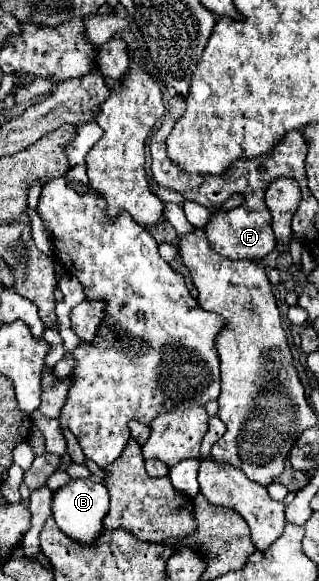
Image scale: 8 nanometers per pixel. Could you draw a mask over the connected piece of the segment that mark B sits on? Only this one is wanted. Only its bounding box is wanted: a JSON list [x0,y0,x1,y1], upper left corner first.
[51,478,109,544]

